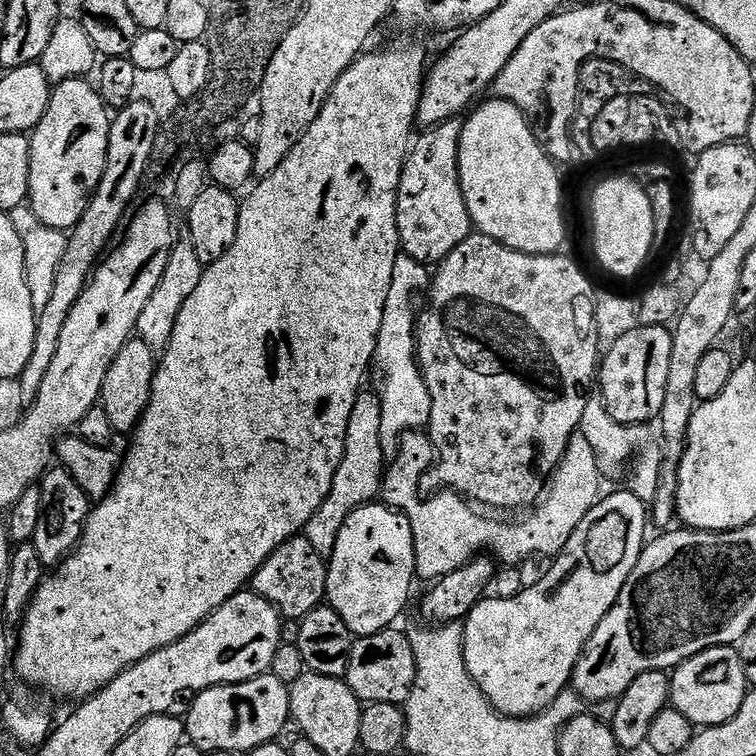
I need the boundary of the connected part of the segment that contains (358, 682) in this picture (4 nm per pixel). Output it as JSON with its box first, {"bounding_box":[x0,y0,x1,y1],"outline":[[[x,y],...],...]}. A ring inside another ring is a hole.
{"bounding_box":[346,626,416,706],"outline":[[[396,626],[383,628],[378,634],[362,636],[352,641],[346,683],[350,686],[350,690],[354,690],[356,697],[365,705],[399,704],[403,706],[407,704],[410,698],[412,687],[416,681],[416,655],[412,649],[409,633],[407,631],[405,633],[399,632],[398,629],[399,627]]]}

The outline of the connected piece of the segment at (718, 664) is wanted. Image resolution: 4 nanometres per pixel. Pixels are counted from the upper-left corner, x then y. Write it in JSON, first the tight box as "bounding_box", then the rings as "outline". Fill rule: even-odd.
{"bounding_box":[671,647,750,729],"outline":[[[735,647],[711,648],[686,662],[671,673],[671,707],[677,708],[697,729],[713,728],[730,722],[748,697],[750,685],[744,663]]]}

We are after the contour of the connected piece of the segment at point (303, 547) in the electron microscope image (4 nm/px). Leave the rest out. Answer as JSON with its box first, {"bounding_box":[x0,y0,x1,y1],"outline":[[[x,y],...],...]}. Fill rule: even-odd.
{"bounding_box":[251,534,328,621],"outline":[[[302,534],[287,540],[278,546],[263,566],[251,578],[251,591],[258,593],[266,602],[274,605],[285,621],[303,620],[310,610],[321,607],[325,603],[328,591],[328,566],[325,557],[320,556],[314,546]]]}

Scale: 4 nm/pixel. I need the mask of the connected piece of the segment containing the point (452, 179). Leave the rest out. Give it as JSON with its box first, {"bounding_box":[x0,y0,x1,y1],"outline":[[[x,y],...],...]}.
{"bounding_box":[396,119,474,266],"outline":[[[455,119],[421,131],[421,136],[419,133],[415,137],[400,172],[400,185],[396,191],[400,246],[403,255],[412,256],[425,266],[439,265],[474,232],[460,185],[458,150],[463,129],[463,123]]]}

